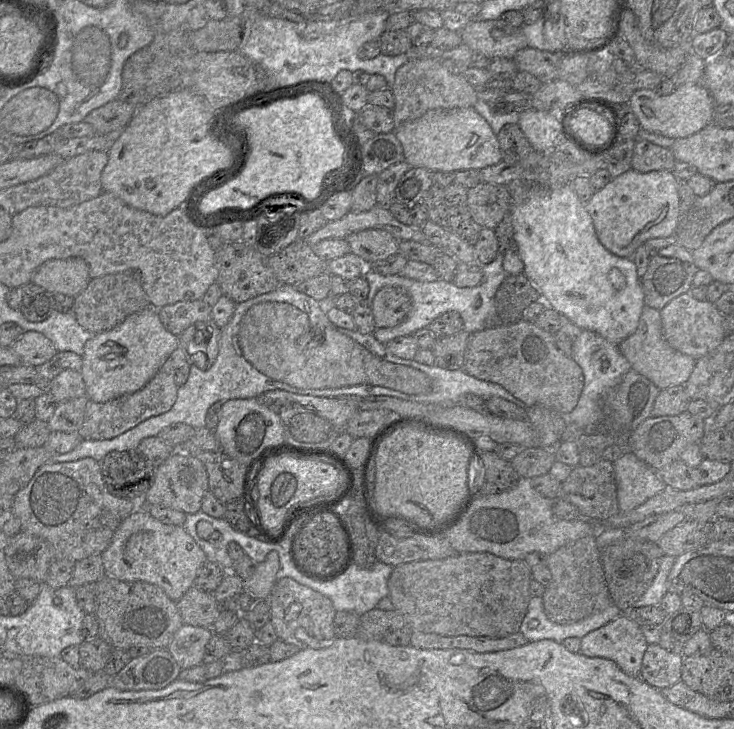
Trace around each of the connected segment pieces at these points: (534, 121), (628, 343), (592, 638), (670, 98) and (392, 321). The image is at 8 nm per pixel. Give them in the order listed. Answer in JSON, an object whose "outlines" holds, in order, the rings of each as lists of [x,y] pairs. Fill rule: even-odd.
{"outlines":[[[[528,109],[519,113],[518,126],[534,150],[549,153],[560,139],[556,113]]],[[[647,305],[642,309],[636,331],[620,342],[618,347],[631,369],[645,376],[659,390],[685,385],[695,366],[696,359],[676,351],[665,340],[659,311]]],[[[622,614],[581,638],[579,653],[612,660],[625,674],[640,677],[647,646],[640,626]]],[[[702,83],[677,84],[669,95],[658,95],[654,90],[636,90],[628,106],[636,115],[642,130],[661,134],[672,139],[686,138],[711,123],[716,106],[711,94]]],[[[384,286],[375,295],[372,312],[376,329],[391,328],[401,324],[411,308],[409,293],[399,286]]]]}

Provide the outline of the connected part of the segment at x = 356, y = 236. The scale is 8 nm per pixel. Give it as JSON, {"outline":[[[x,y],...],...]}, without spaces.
{"outline":[[[365,229],[349,235],[346,240],[352,253],[366,264],[399,253],[399,240],[383,229]]]}

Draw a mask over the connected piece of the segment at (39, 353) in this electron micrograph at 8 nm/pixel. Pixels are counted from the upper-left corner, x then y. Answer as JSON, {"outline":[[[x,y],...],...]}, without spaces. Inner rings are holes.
{"outline":[[[26,331],[12,345],[21,365],[38,367],[56,357],[58,351],[53,342],[37,331]]]}

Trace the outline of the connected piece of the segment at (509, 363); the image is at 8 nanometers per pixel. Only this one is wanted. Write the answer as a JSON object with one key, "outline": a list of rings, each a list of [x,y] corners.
{"outline":[[[525,320],[470,333],[463,370],[480,380],[501,385],[526,407],[542,405],[564,416],[575,409],[584,387],[581,367],[558,349],[554,336]]]}

